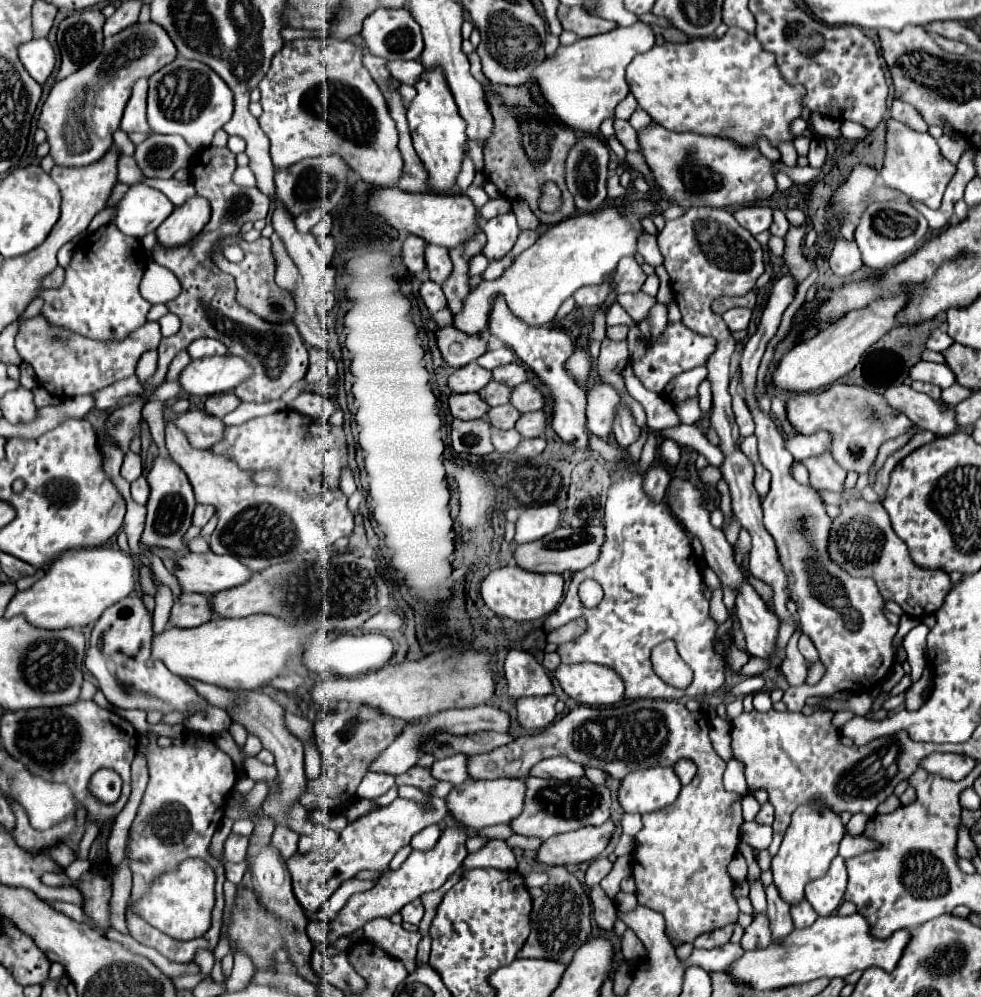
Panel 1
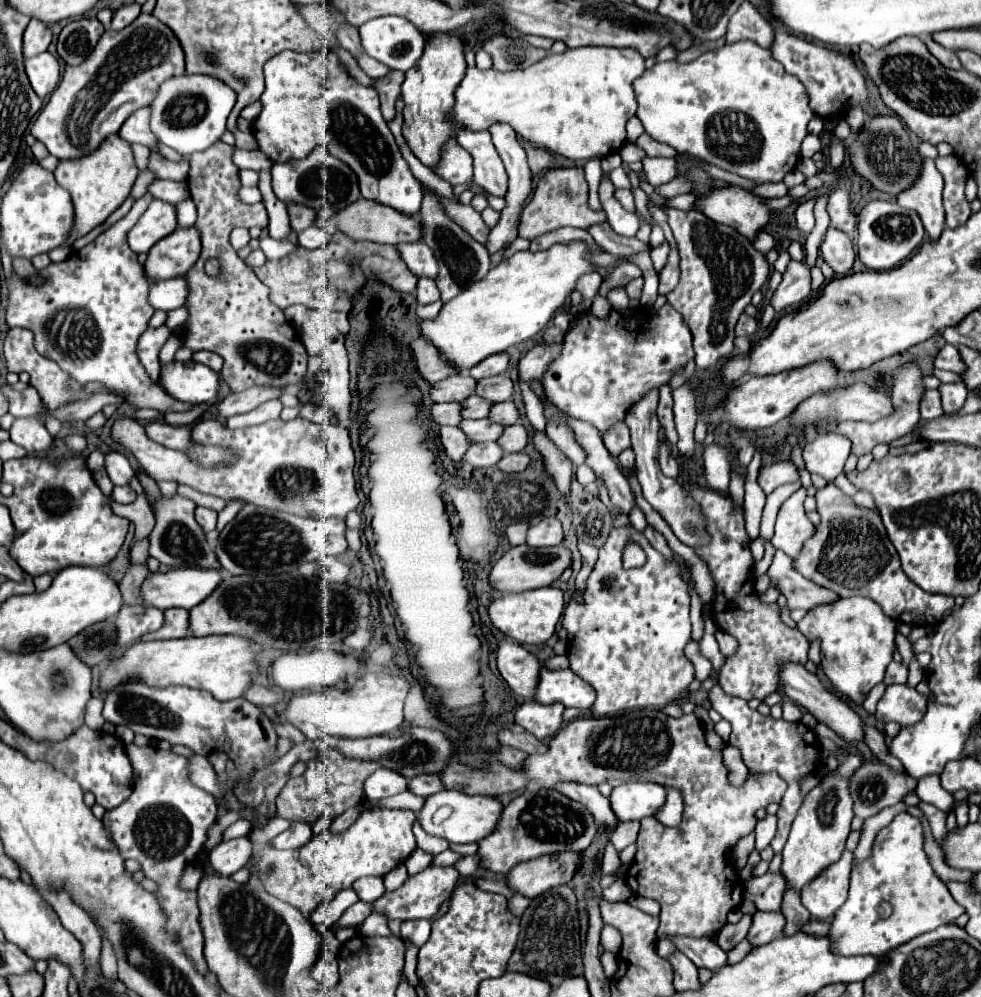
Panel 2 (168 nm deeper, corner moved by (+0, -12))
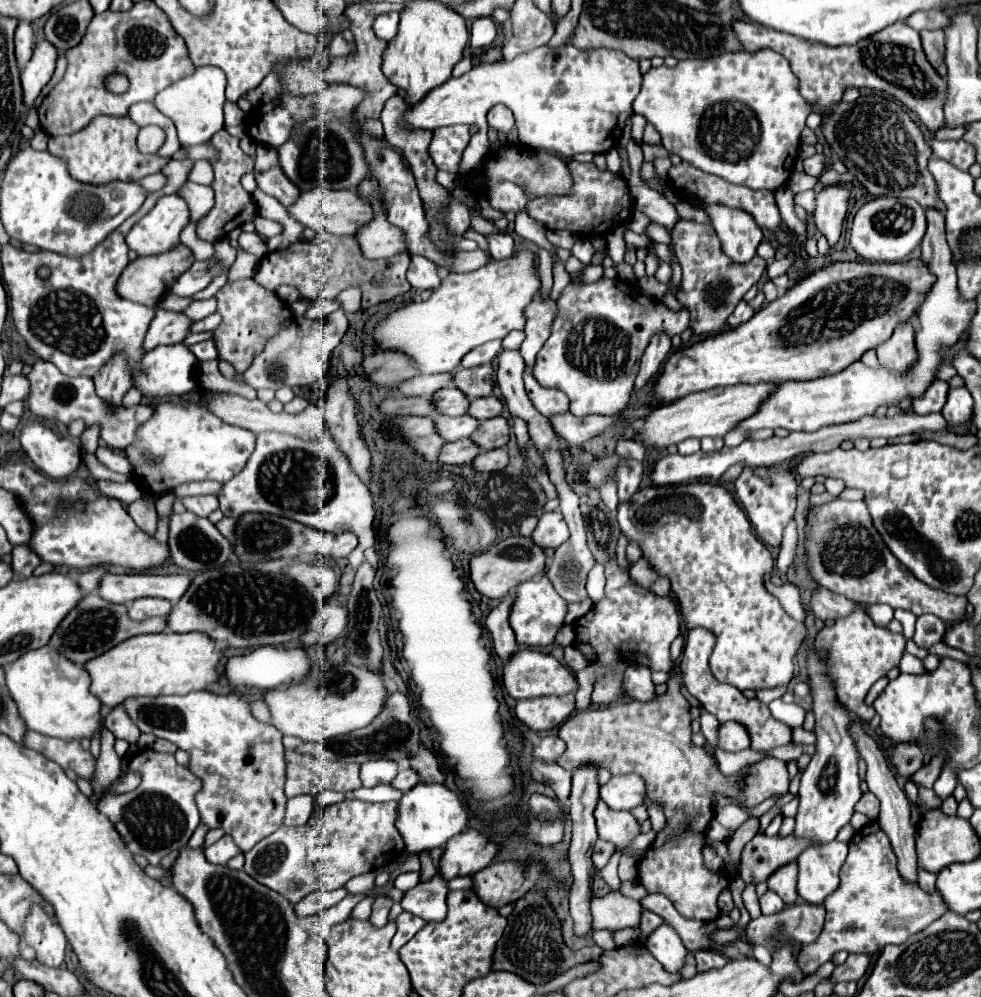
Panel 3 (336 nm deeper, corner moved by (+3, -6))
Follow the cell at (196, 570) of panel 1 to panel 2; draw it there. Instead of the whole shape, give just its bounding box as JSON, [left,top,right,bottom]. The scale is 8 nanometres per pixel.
[141,568,221,610]

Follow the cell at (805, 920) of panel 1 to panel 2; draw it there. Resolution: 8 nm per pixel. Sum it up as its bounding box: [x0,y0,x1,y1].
[781,890,811,936]

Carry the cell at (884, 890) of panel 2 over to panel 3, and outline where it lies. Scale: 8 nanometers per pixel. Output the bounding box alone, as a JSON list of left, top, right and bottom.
[800,822,948,976]

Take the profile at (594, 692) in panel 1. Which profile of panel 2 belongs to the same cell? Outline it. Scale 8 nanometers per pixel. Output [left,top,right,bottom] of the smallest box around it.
[535,668,597,712]

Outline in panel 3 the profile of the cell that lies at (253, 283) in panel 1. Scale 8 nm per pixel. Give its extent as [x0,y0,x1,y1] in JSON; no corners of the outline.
[256,234,410,308]

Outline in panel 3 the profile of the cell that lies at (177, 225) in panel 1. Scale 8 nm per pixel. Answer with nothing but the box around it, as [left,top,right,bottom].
[118,244,194,308]

